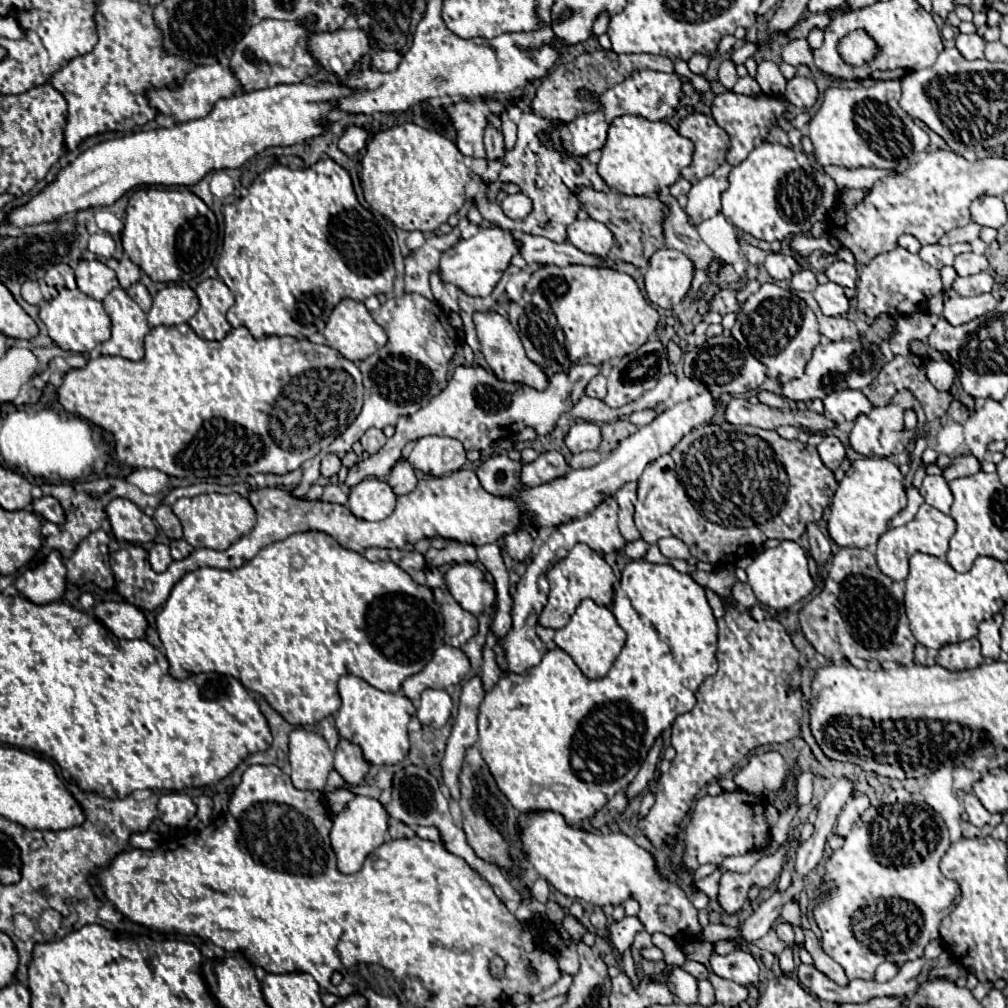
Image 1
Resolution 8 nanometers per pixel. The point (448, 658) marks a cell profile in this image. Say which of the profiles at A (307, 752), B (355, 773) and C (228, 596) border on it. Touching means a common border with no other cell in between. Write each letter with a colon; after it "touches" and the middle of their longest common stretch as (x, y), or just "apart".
A: apart
B: apart
C: touches (424, 666)

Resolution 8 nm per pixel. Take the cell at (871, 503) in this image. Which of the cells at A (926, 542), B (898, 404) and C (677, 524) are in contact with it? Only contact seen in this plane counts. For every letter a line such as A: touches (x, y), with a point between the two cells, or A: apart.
A: touches (877, 540)
B: touches (878, 456)
C: touches (833, 495)

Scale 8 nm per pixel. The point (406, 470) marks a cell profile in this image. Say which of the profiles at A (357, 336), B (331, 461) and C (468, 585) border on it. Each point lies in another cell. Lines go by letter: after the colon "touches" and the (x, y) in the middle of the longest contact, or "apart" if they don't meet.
A: apart
B: apart
C: apart

